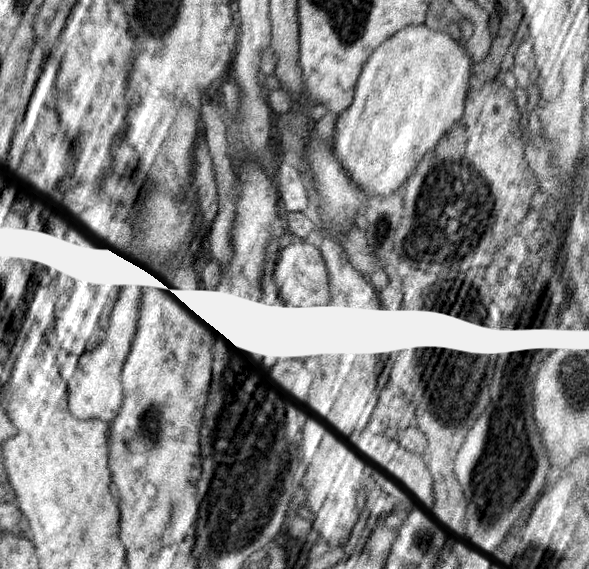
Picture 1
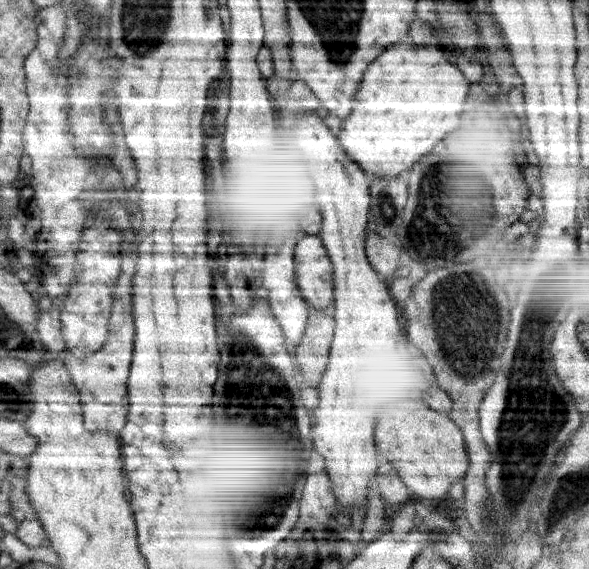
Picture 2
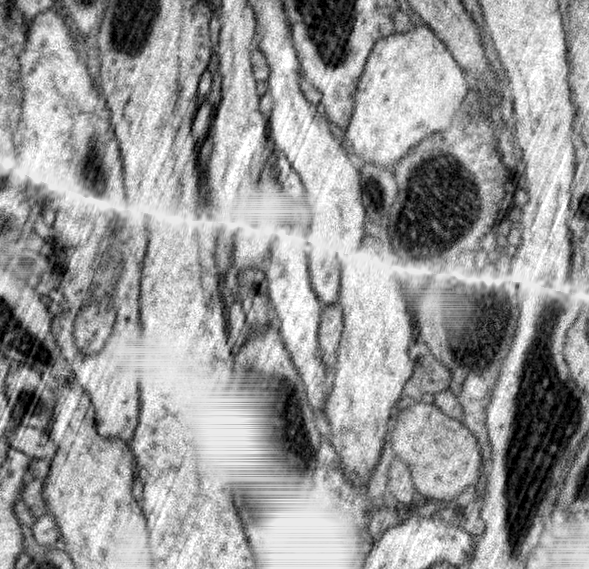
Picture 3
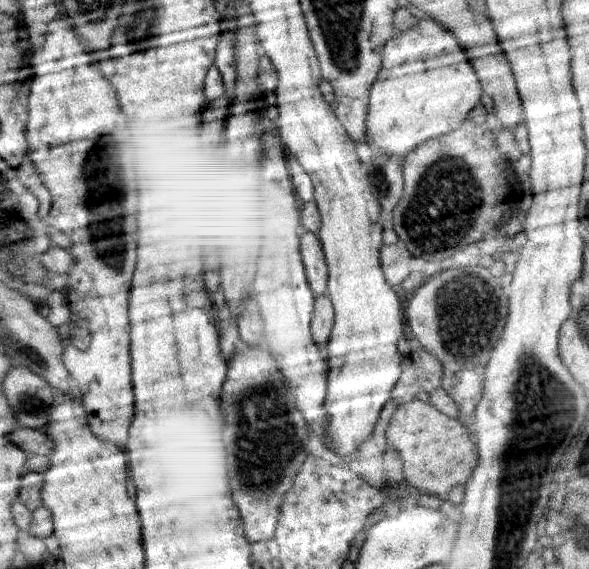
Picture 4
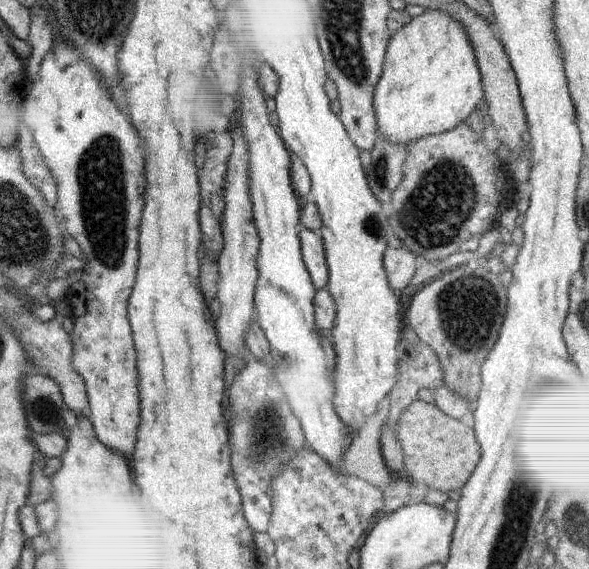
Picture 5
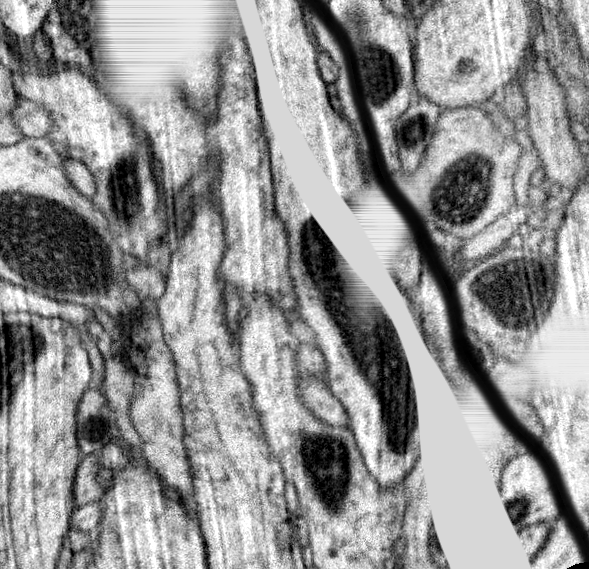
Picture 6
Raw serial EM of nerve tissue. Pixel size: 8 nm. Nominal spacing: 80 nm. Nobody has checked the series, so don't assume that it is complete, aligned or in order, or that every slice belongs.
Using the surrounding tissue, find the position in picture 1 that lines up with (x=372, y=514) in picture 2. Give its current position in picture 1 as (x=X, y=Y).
(x=354, y=519)

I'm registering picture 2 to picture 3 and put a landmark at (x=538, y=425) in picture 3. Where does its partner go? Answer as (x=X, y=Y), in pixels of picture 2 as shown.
(x=529, y=423)

